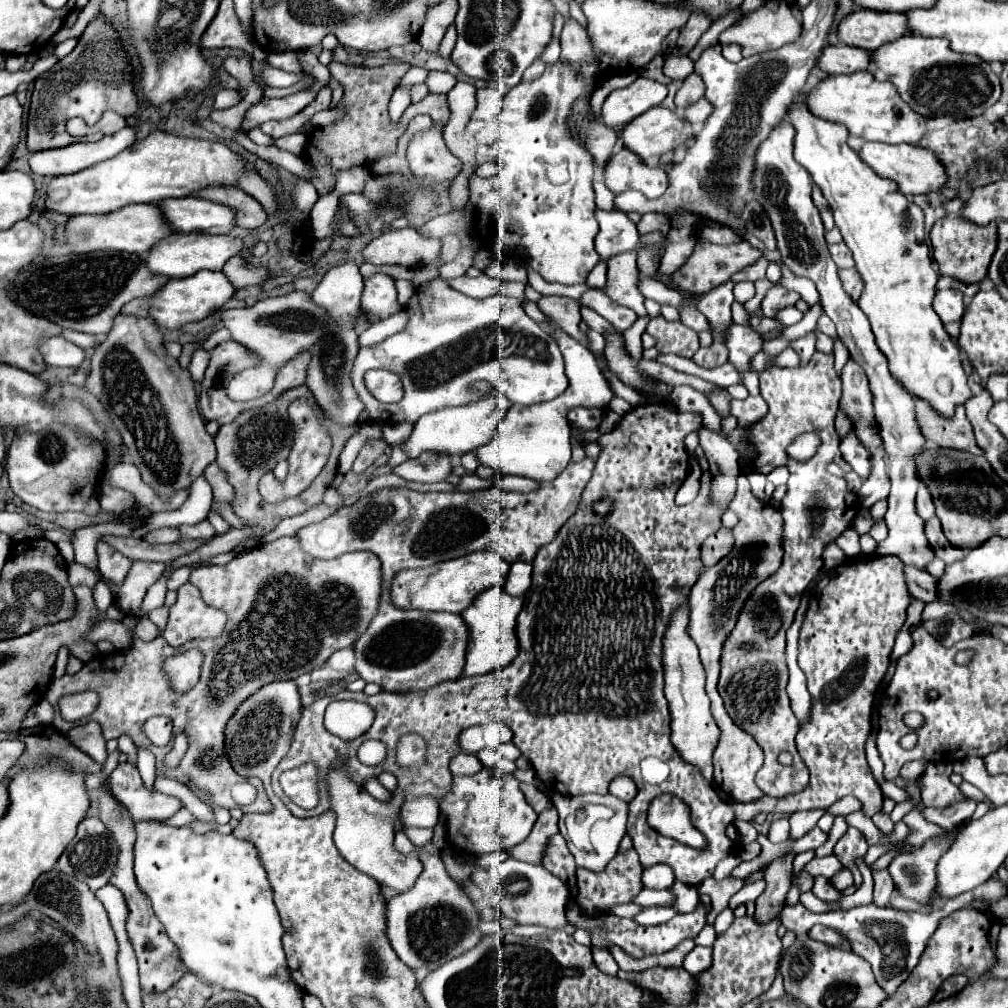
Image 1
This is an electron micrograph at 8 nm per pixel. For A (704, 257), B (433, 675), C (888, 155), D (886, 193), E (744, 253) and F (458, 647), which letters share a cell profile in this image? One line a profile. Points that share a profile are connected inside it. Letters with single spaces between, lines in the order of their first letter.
A E
B F
C
D

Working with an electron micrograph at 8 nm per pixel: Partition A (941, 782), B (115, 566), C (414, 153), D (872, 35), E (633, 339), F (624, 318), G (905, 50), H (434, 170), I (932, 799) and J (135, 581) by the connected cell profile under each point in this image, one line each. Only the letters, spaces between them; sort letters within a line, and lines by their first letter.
A I
B
C H
D
E
F
G
J

